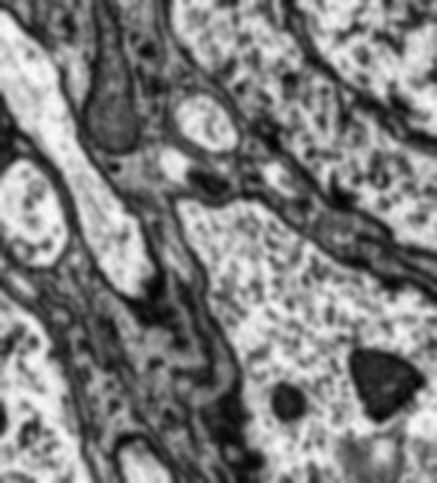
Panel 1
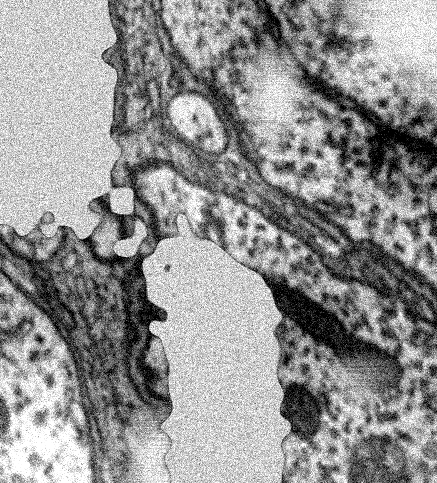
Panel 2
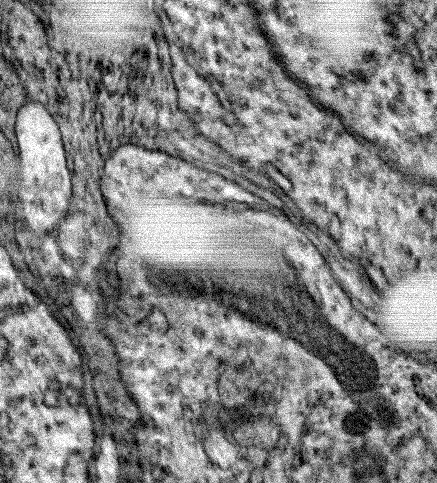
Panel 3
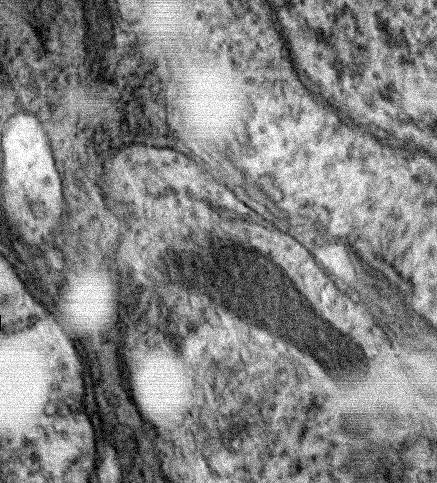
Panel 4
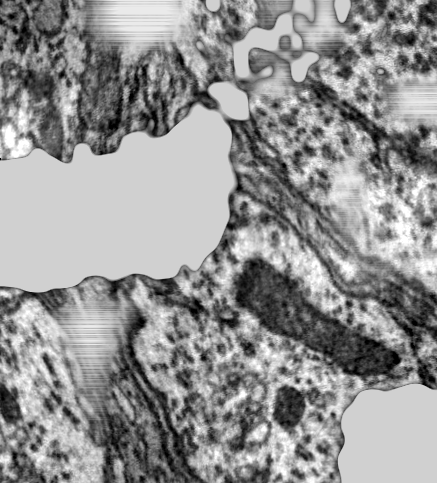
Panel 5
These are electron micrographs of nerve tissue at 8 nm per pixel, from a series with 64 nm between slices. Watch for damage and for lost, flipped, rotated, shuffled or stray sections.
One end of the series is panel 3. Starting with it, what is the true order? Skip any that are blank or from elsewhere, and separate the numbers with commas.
3, 4, 5, 2, 1

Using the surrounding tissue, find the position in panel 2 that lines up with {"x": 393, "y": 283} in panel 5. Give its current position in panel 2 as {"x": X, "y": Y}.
{"x": 384, "y": 274}

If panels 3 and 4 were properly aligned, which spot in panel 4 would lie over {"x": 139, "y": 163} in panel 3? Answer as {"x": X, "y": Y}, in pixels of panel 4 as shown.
{"x": 147, "y": 157}

